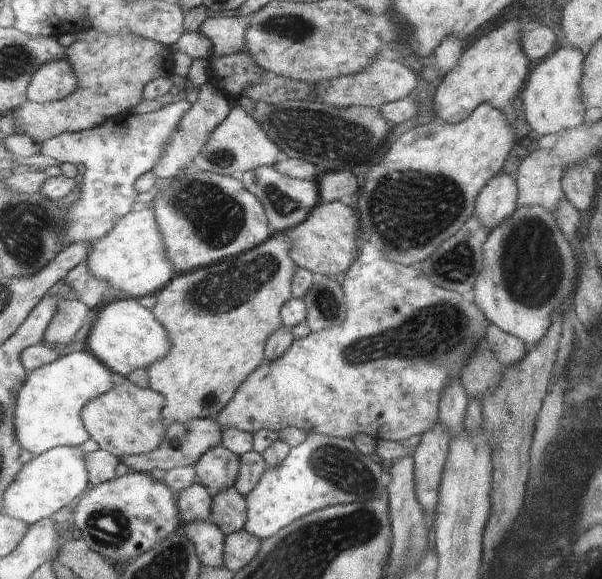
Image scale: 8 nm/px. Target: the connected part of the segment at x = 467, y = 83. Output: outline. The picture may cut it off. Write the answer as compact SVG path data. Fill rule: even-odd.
M511 19L463 51L459 65L455 65L443 77L433 99L437 118L443 119L445 123L459 123L483 103L491 103L502 110L516 100L531 73L529 61L525 59L525 53L519 45L523 30L519 29L518 24L521 24L518 19Z

